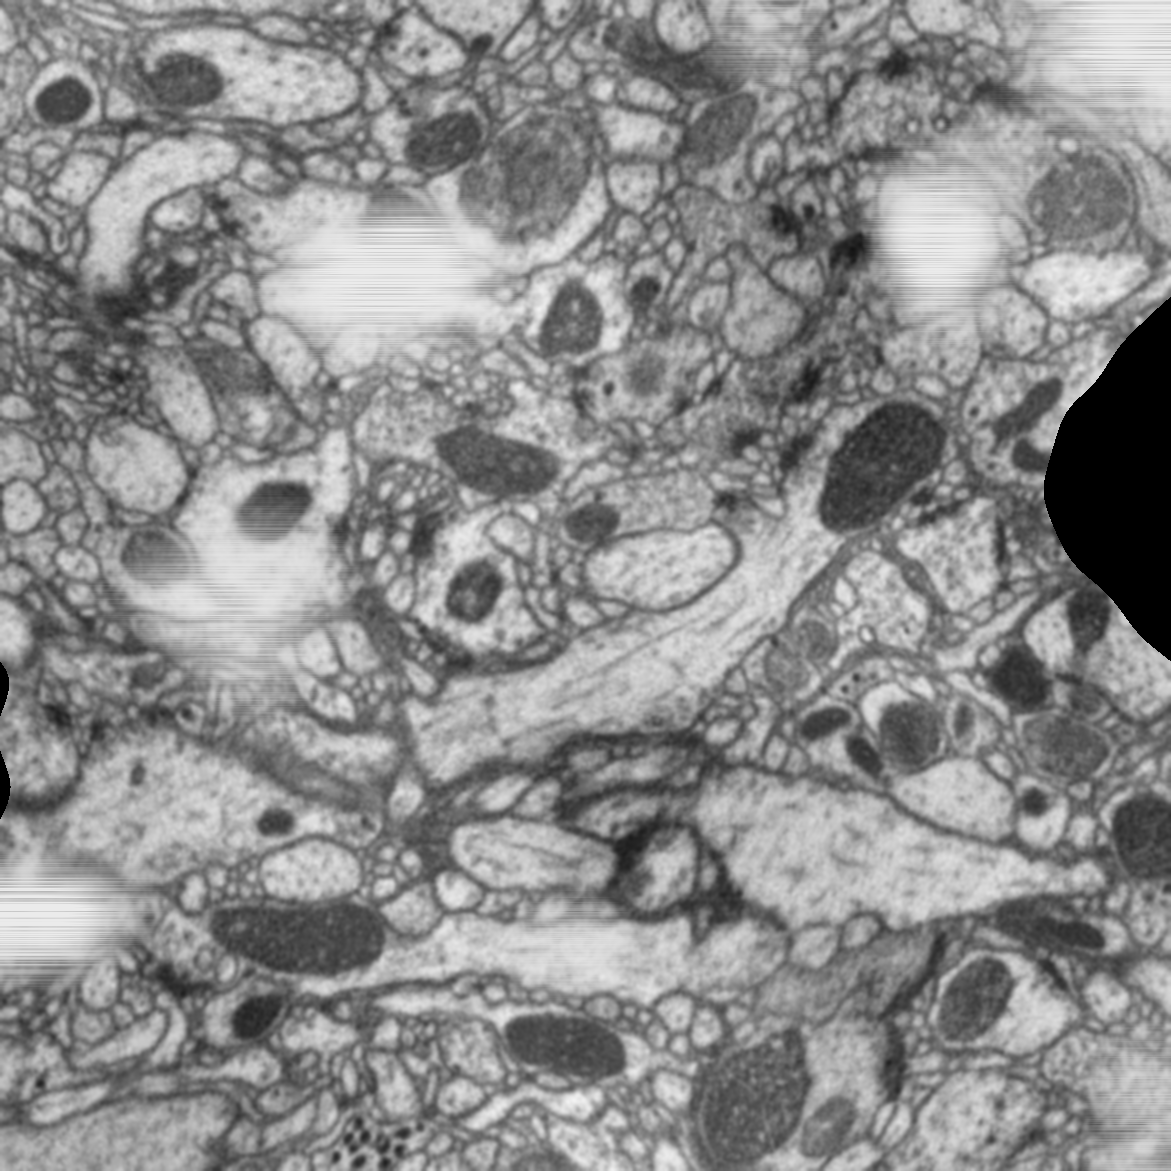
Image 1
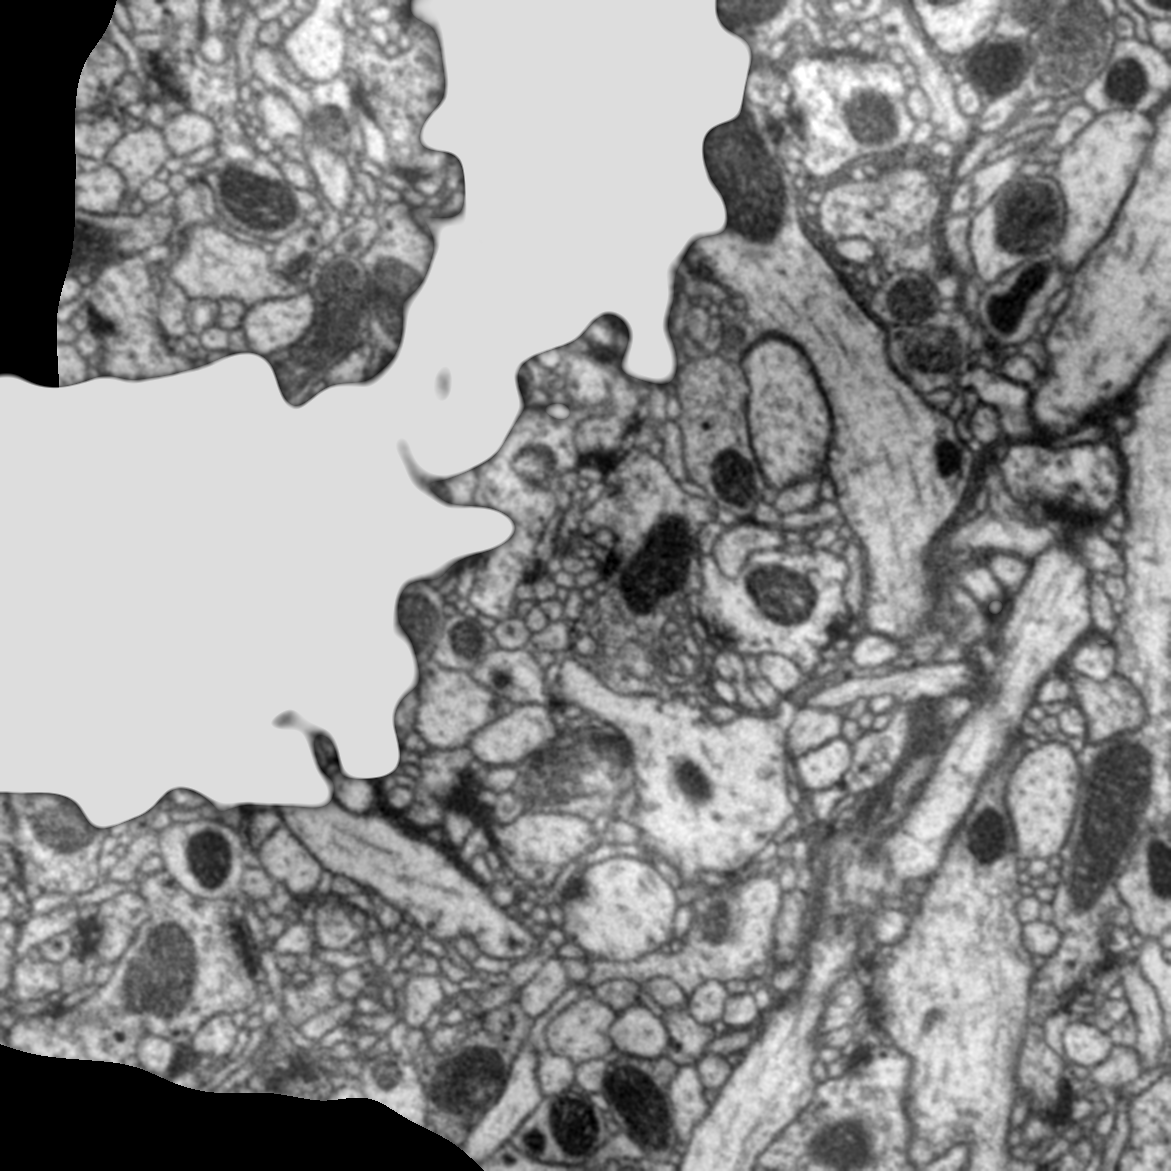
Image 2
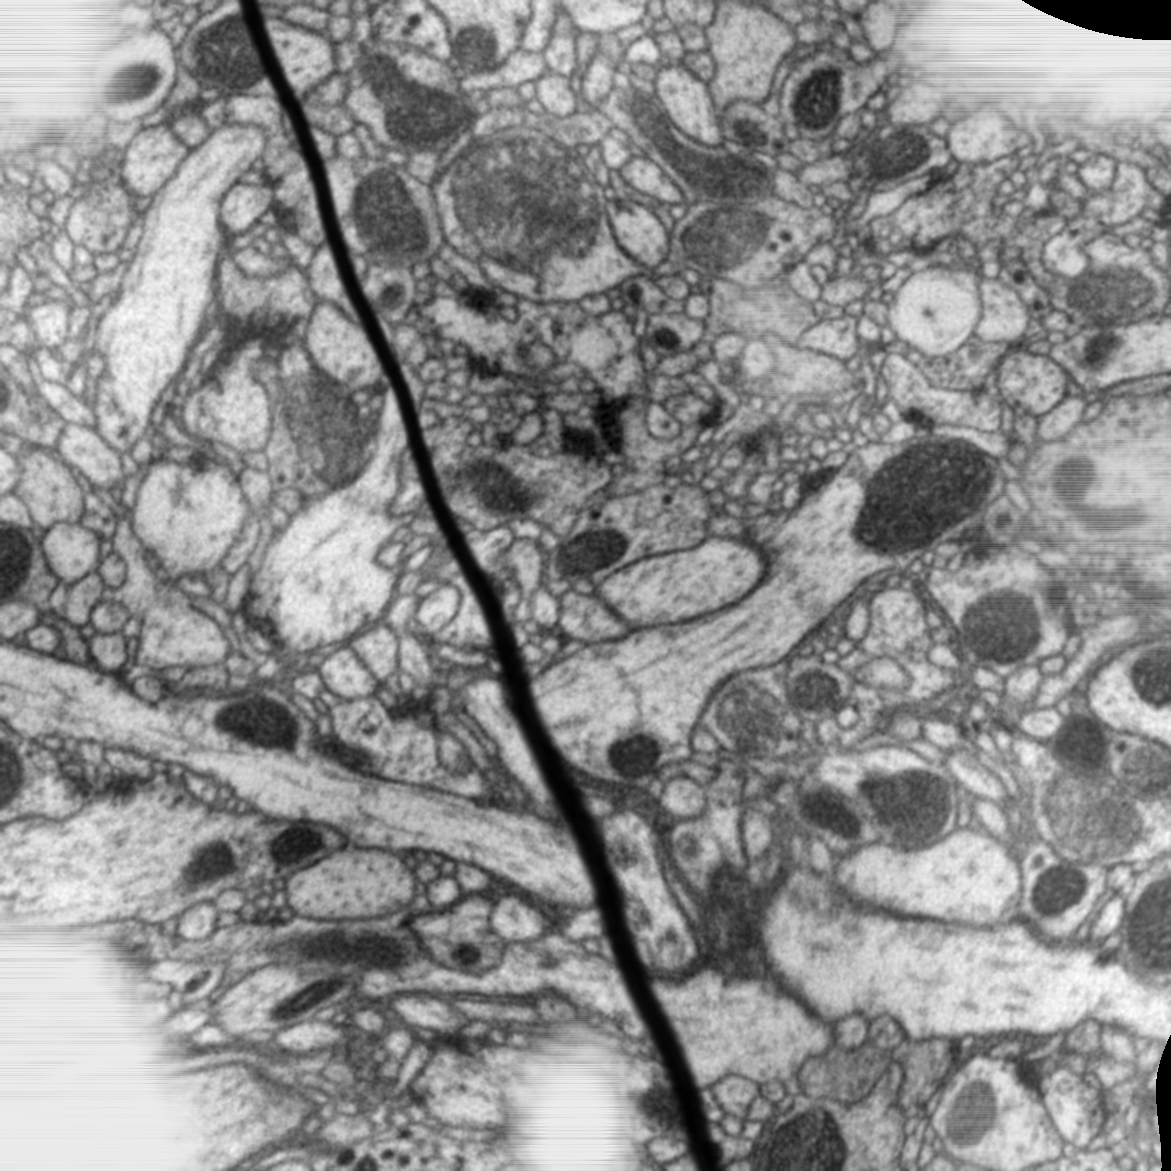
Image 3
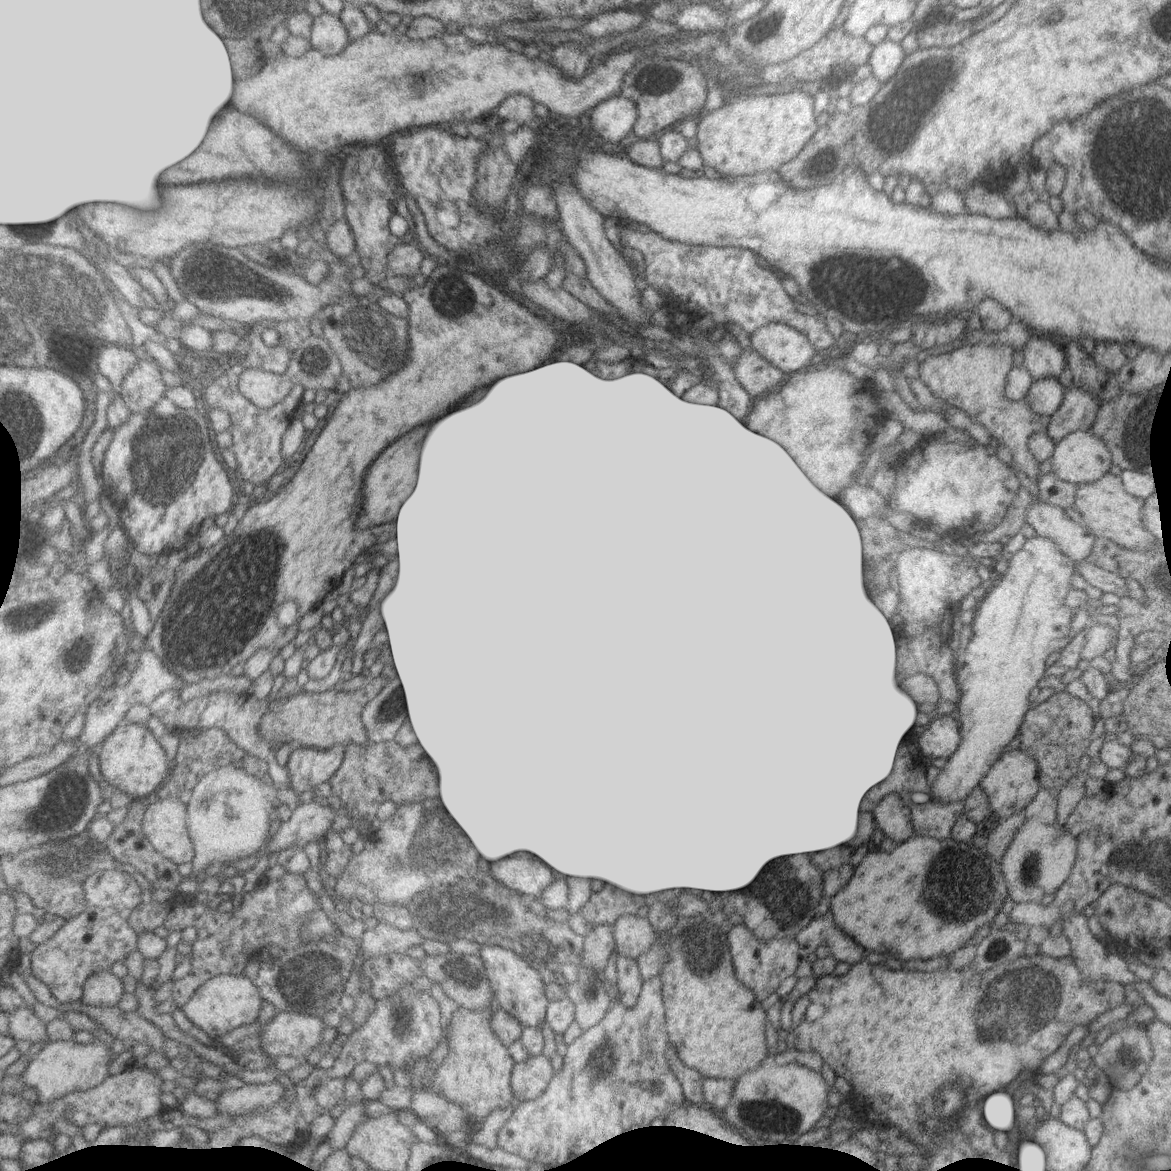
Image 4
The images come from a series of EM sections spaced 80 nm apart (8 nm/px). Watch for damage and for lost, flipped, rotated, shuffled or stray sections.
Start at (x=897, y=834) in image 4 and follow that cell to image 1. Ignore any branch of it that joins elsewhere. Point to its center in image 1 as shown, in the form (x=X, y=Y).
(x=260, y=175)

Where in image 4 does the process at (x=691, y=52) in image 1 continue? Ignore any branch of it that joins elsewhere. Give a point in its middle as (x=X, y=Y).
(x=520, y=991)

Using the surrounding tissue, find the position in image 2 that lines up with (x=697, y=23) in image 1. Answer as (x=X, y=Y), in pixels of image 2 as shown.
(x=293, y=309)

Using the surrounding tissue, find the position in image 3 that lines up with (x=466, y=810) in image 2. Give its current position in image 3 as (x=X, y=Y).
(x=248, y=327)

